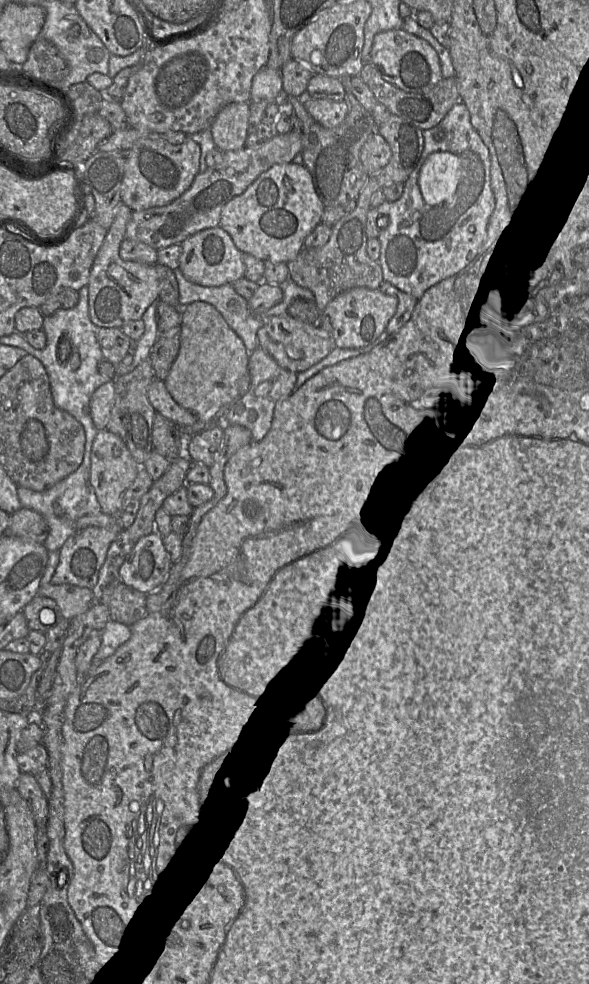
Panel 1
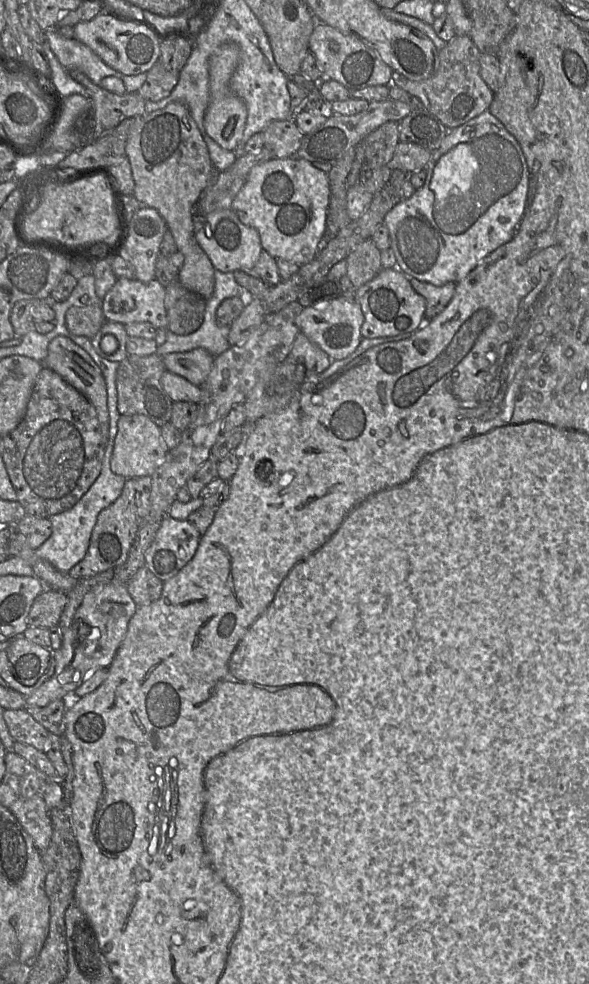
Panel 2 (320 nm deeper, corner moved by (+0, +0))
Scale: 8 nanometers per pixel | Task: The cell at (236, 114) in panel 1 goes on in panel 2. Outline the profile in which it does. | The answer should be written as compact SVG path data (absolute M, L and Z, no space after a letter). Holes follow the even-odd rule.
M297 157L272 158L254 166L231 209L246 226L255 228L264 251L298 265L312 261L326 238L330 185L328 174Z

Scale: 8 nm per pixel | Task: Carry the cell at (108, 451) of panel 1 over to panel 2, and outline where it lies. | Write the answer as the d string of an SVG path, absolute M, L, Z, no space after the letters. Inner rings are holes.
M121 415L118 420L118 431L114 439L111 457L113 473L127 479L152 476L159 464L165 458L168 448L161 436L161 427L145 415Z

